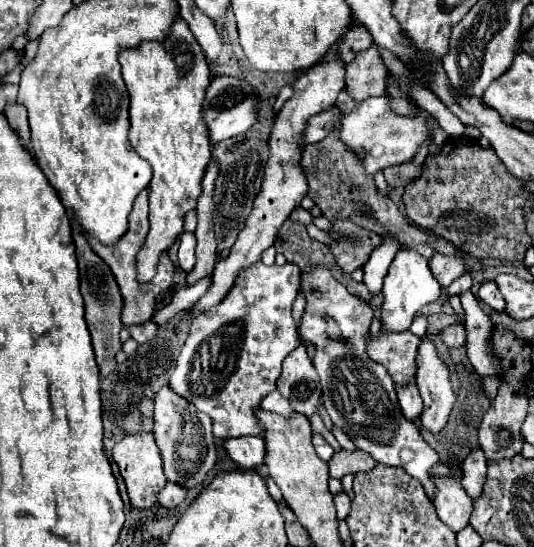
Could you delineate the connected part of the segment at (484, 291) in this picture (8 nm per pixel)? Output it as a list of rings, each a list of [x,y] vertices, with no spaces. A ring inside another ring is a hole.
[[[483,281],[483,283],[479,285],[477,297],[479,297],[483,303],[487,303],[491,309],[503,313],[503,309],[505,309],[505,299],[503,299],[503,295],[499,293],[499,289],[497,289],[497,285],[495,285],[493,281]]]

